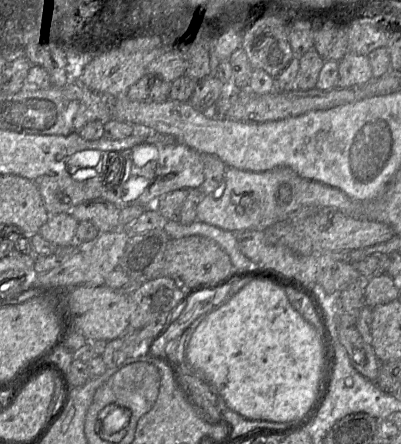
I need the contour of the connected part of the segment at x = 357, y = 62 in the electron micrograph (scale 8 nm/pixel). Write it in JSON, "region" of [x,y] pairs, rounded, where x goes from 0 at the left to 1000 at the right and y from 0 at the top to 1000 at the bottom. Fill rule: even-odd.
{"region":[[[868,117],[845,137],[840,196],[865,198],[918,187],[933,176],[918,124]]]}

